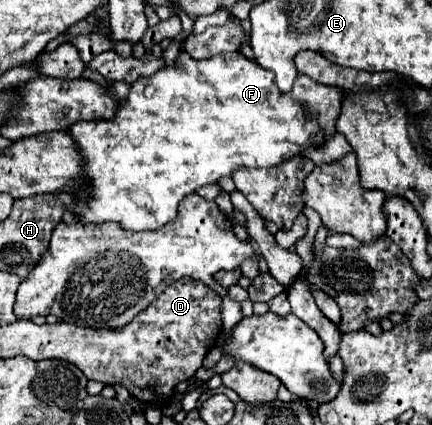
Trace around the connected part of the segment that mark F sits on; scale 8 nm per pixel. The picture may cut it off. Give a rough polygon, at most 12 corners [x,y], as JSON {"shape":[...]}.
{"shape":[[242,53],[138,79],[68,131],[86,223],[160,229],[240,167],[336,133],[344,91],[290,93]]}

